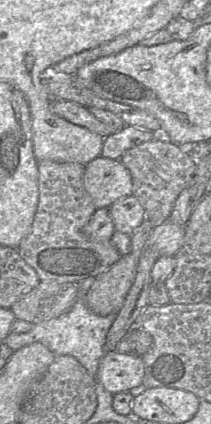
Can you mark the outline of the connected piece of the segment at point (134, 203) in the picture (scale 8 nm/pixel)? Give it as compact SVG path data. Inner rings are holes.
M134 195L117 200L108 209L115 231L130 236L145 220L145 210Z

